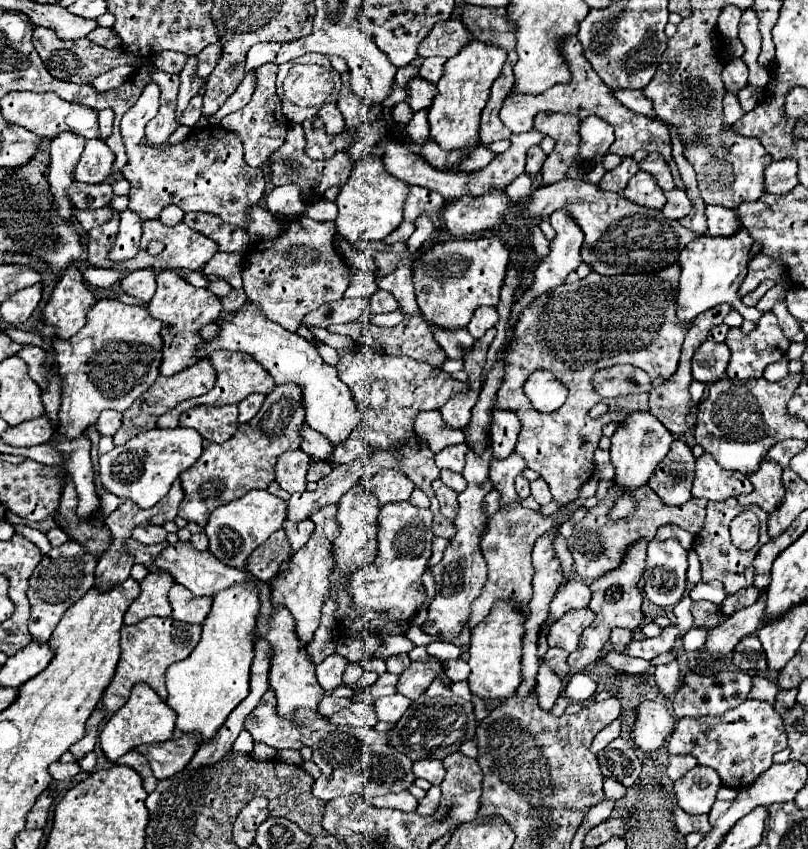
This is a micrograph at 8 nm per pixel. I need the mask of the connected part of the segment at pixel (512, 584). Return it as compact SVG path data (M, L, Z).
M519 502L507 504L501 510L497 510L495 514L491 514L491 518L487 522L487 532L481 540L481 550L487 560L489 574L487 574L487 582L485 582L479 598L475 598L475 602L471 602L469 628L475 628L477 622L489 614L495 600L509 598L509 600L517 602L523 610L527 608L527 604L531 600L531 580L535 574L533 564L531 564L531 550L533 550L537 536L551 530L551 526L553 526L553 516L543 518L537 512L523 508Z

